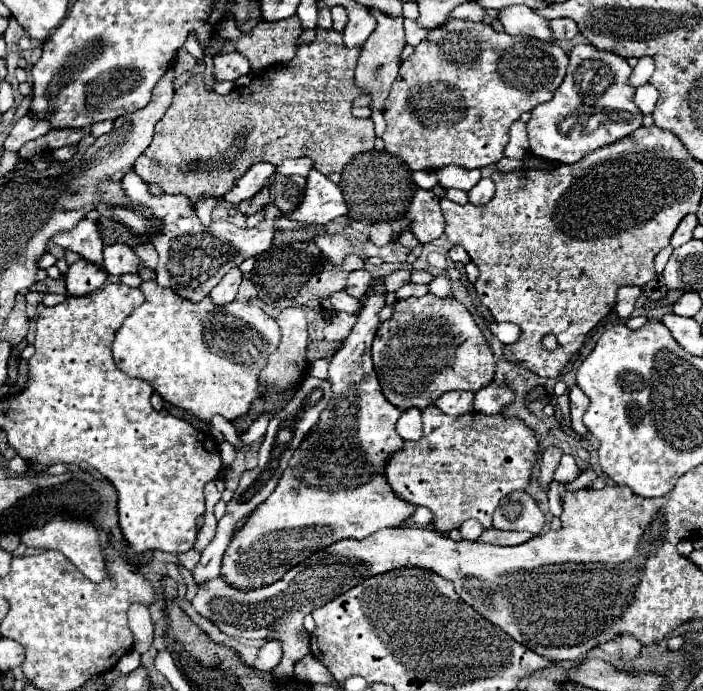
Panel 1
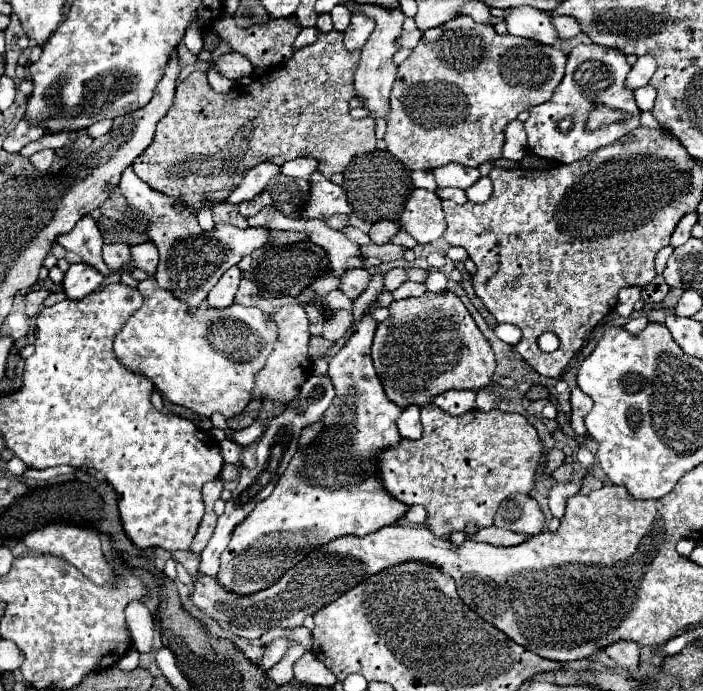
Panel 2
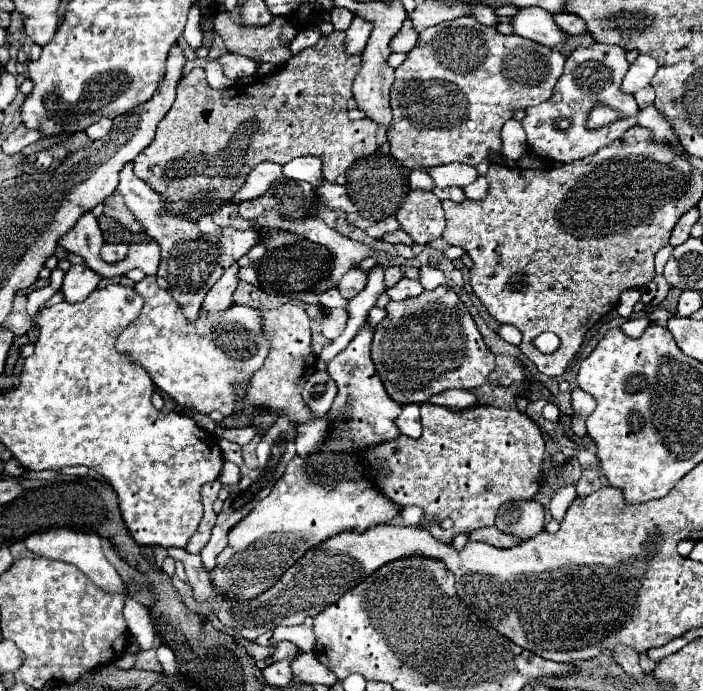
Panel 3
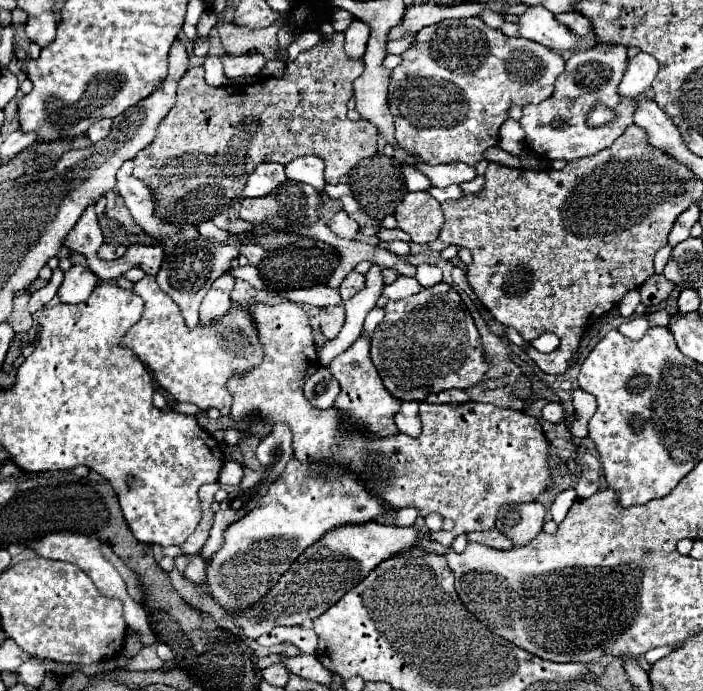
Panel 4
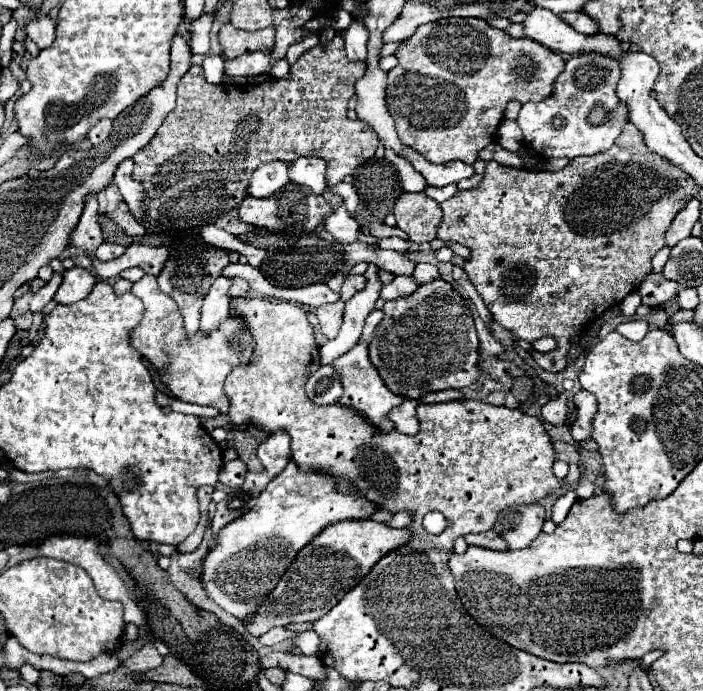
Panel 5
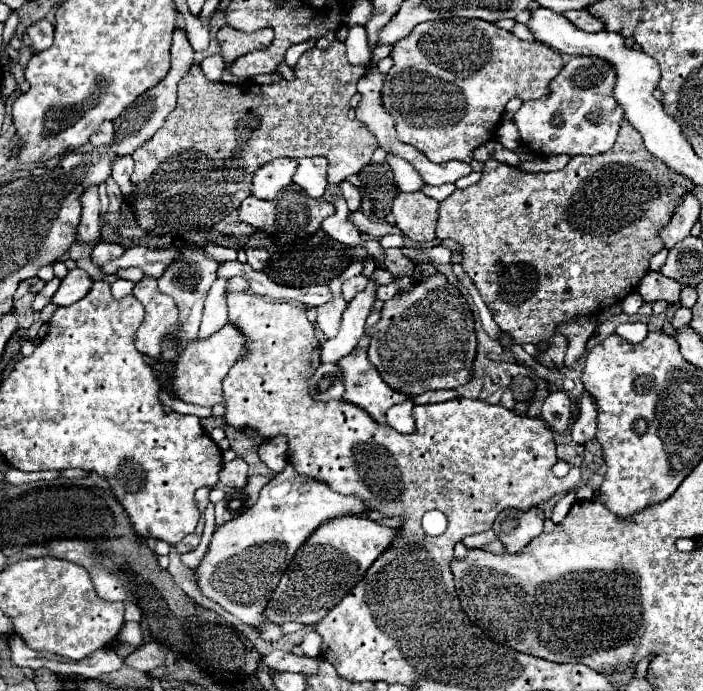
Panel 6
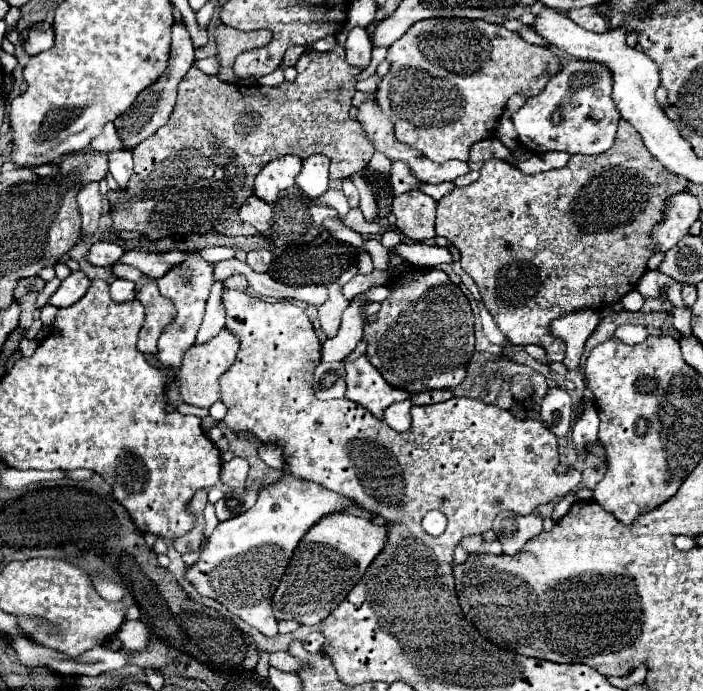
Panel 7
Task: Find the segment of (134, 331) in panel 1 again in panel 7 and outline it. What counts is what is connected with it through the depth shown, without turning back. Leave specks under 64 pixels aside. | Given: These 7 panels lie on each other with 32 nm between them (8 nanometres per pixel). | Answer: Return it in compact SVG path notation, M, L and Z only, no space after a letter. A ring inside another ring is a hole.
M154 280L144 282L136 290L136 294L138 294L136 298L146 308L146 320L144 320L144 326L140 328L140 334L138 334L138 350L148 352L148 354L156 354L158 352L158 338L160 338L162 330L174 322L176 308L170 298L162 296L158 292L158 286ZM222 328L220 334L214 336L208 344L192 344L186 350L186 354L182 356L180 372L176 376L178 392L180 392L182 400L186 404L194 404L194 406L202 406L202 408L210 408L214 402L218 402L220 400L218 378L234 364L238 348L240 348L240 340L236 340L236 336L232 332L228 332L228 328Z

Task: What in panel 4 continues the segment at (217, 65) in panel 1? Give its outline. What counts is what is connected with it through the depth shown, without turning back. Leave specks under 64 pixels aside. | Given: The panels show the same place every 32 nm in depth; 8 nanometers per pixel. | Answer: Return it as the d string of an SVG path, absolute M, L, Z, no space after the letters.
M222 56L222 64L224 64L224 74L234 80L234 78L256 76L266 64L266 60L264 56Z

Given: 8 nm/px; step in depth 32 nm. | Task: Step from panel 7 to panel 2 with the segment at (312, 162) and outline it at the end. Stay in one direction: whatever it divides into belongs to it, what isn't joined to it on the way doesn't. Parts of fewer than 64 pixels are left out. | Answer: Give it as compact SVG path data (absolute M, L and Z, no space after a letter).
M294 158L294 160L288 160L280 166L280 172L284 176L294 176L294 178L304 178L304 180L310 180L312 172L316 172L316 160L312 158Z

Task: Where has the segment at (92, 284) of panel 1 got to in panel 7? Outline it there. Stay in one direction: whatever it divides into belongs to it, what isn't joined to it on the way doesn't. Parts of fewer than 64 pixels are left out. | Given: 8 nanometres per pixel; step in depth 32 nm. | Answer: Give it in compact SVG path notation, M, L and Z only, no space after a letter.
M76 270L66 280L62 280L60 288L52 294L52 298L50 298L48 304L56 306L56 308L72 306L74 302L78 302L84 296L84 292L88 288L90 288L90 278L82 270Z

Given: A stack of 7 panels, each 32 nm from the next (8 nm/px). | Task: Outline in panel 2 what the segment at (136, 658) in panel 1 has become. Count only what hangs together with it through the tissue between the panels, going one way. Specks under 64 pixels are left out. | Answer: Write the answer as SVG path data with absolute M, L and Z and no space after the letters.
M129 650L118 662L116 666L123 671L131 671L138 667L140 654L137 650Z

